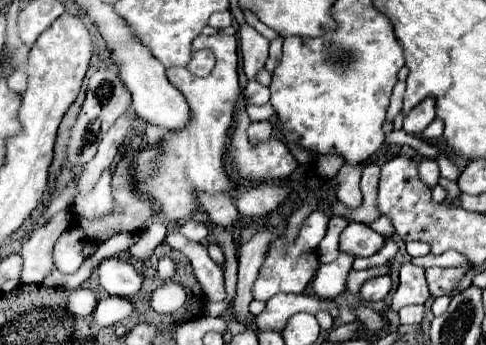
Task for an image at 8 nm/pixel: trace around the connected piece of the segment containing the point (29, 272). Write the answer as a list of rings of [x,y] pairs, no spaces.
[[[61,210],[47,224],[33,230],[31,238],[23,244],[19,252],[23,258],[23,270],[21,270],[23,284],[41,284],[43,276],[55,268],[51,250],[55,240],[69,226],[71,226],[71,216],[67,210]]]

